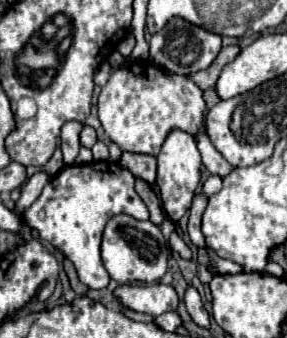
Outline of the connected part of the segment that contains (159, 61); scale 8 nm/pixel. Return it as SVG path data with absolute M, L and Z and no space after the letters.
M169 20L169 24L151 36L149 40L149 60L173 74L185 76L195 74L199 70L205 70L213 64L221 50L221 36L211 34L199 26L185 24L185 20Z

